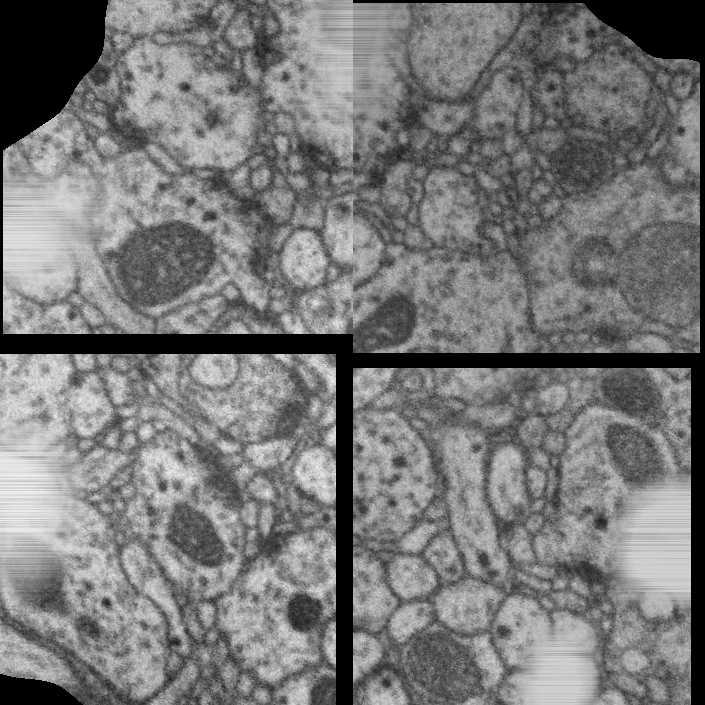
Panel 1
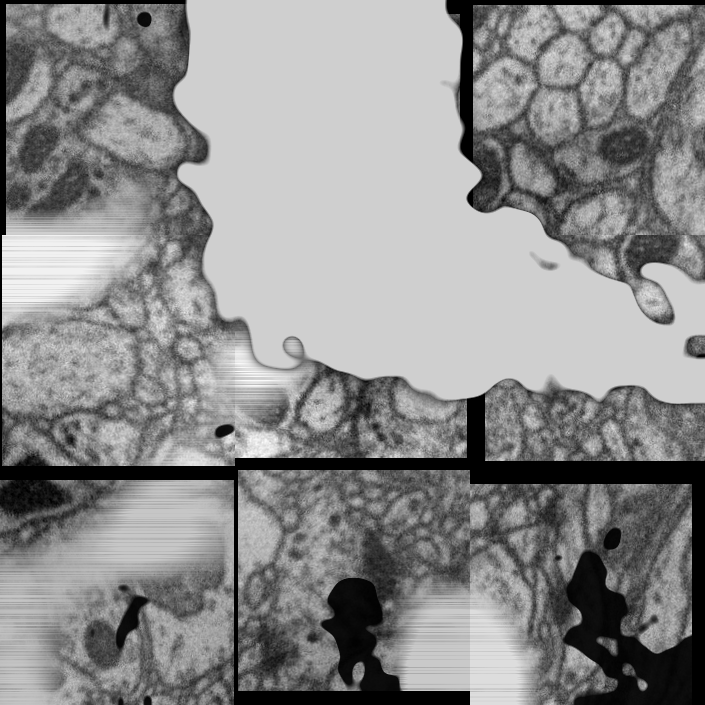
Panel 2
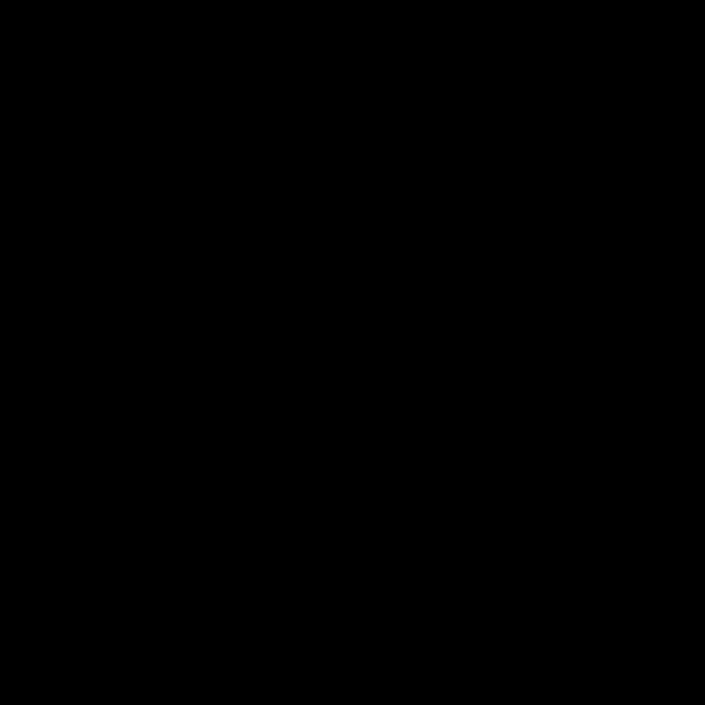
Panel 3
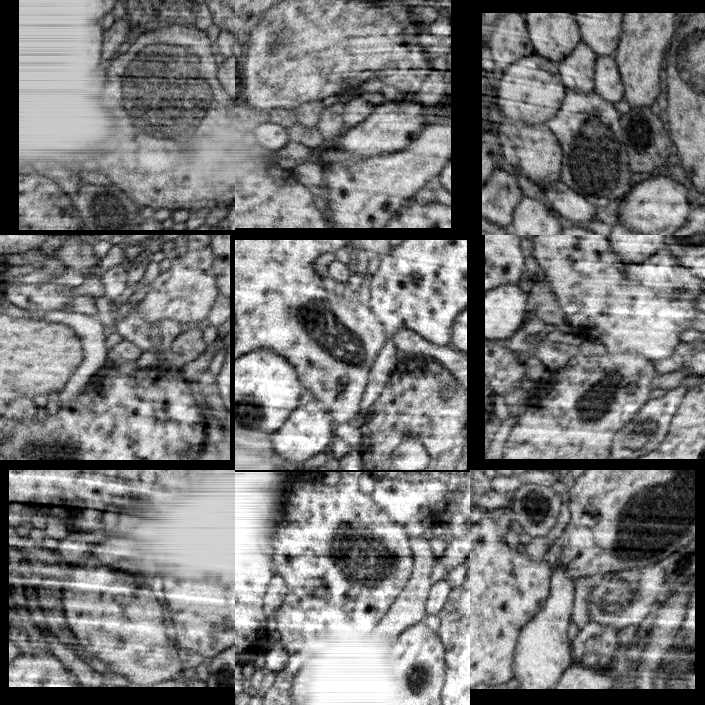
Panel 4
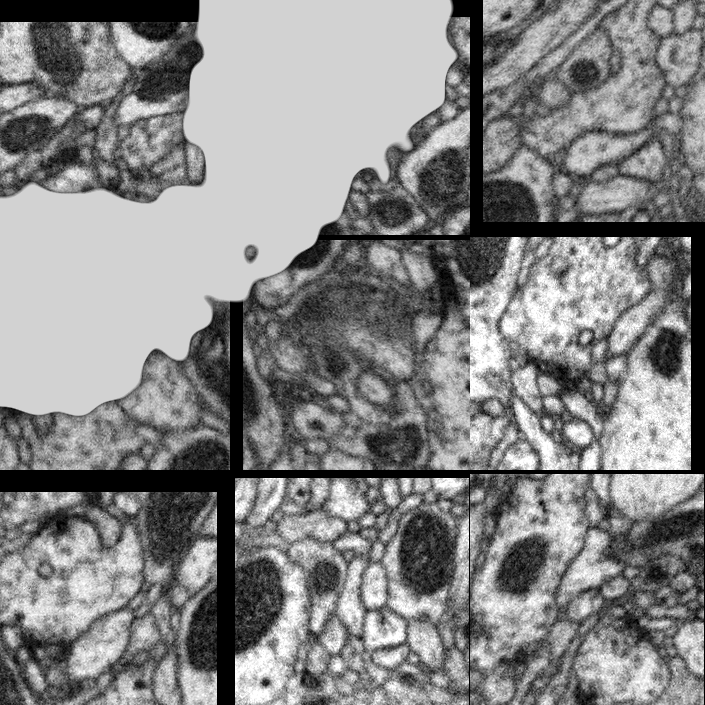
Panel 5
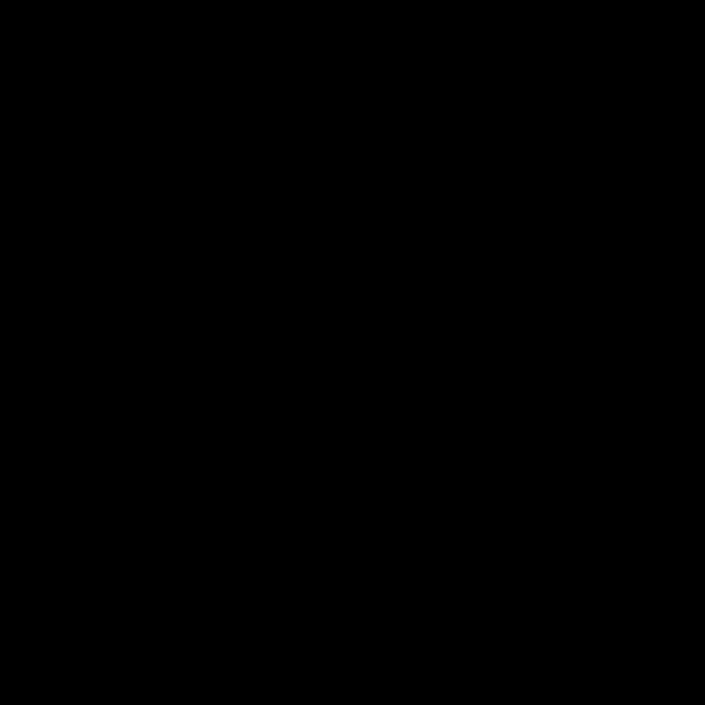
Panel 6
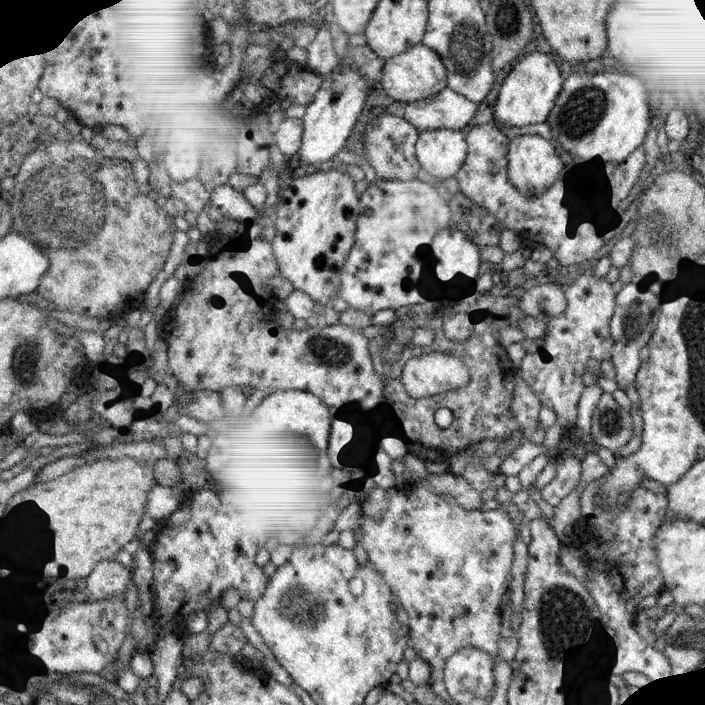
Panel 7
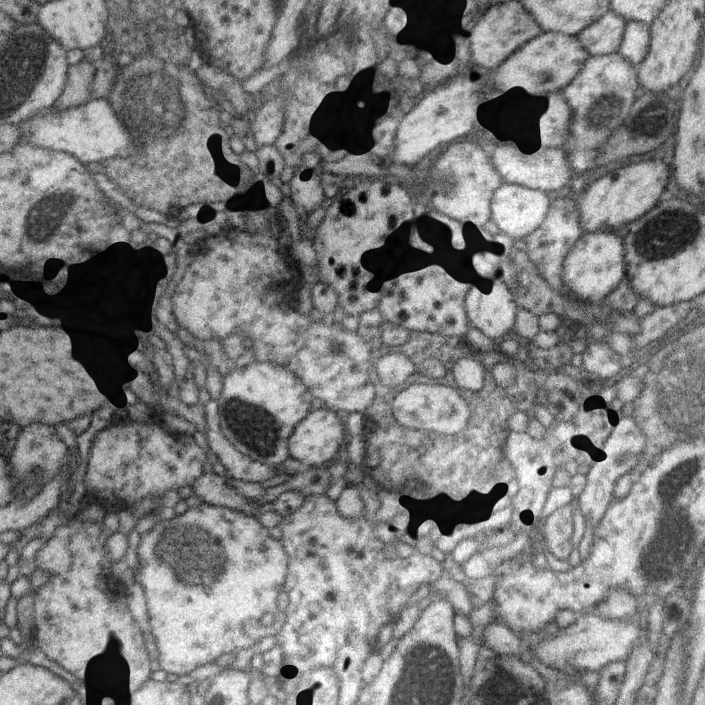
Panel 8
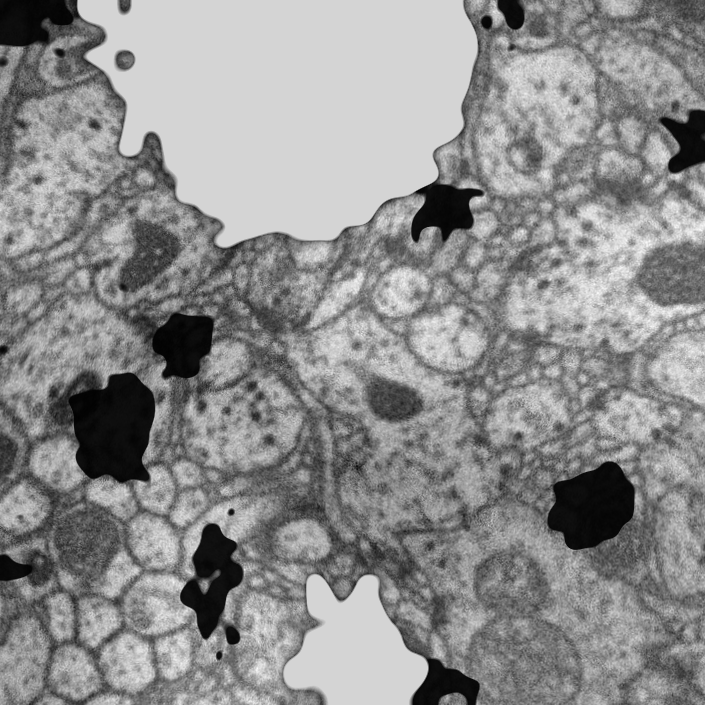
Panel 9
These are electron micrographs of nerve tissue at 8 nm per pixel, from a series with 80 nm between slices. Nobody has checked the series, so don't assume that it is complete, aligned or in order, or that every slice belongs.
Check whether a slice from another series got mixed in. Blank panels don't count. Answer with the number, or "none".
5

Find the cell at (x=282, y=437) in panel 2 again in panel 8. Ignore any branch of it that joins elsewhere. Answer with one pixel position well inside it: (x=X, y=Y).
(x=240, y=467)

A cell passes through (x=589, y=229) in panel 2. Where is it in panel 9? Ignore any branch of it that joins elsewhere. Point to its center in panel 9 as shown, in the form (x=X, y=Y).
(x=23, y=508)

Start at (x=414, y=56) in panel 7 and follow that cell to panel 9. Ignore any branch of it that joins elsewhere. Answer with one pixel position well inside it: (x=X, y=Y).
(x=152, y=540)

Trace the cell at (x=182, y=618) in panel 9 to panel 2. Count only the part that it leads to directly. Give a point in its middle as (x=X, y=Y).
(x=565, y=62)

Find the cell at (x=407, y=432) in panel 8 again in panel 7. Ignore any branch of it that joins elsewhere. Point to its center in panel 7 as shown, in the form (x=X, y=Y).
(x=479, y=410)

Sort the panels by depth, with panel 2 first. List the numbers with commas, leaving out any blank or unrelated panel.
2, 8, 7, 4, 1, 9

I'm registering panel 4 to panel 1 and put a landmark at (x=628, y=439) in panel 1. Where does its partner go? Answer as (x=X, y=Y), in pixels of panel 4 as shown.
(x=264, y=54)

